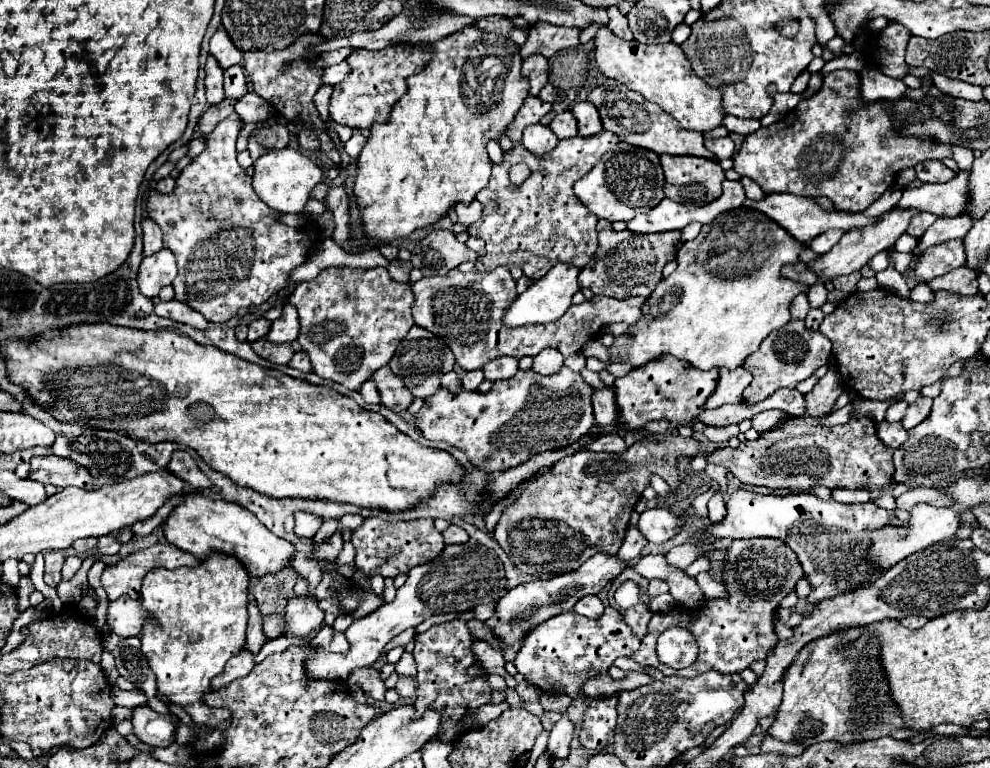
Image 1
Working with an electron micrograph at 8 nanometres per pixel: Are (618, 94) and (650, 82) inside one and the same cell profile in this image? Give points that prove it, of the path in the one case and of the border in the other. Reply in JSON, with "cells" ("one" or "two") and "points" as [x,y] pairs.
{"cells":"two","points":[[605,78],[623,83],[630,91],[642,95],[646,101],[659,105],[668,115],[679,121],[679,126],[703,134]]}

